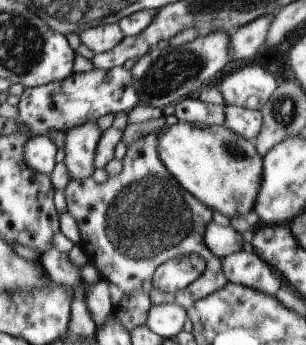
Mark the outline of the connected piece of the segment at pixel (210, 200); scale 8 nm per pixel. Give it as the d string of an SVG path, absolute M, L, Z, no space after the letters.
M177 122L158 133L158 155L170 175L182 185L186 192L191 193L200 203L231 217L245 217L256 205L256 197L262 185L263 157L256 151L255 142L230 131L225 124L199 126L193 123Z

